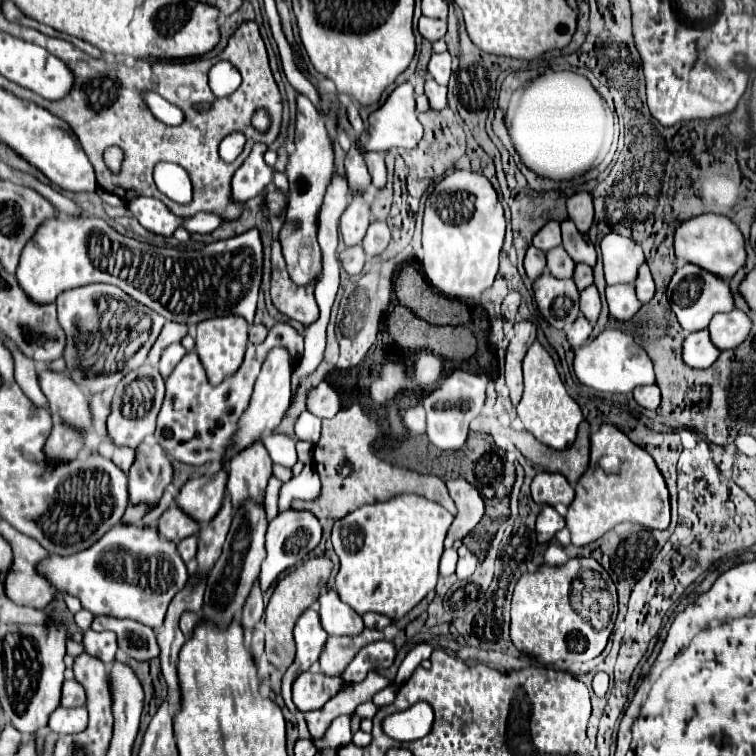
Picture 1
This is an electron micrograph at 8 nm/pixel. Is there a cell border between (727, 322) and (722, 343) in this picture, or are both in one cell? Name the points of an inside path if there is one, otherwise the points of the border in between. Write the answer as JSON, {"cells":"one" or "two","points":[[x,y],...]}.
{"cells":"one","points":[[720,331]]}

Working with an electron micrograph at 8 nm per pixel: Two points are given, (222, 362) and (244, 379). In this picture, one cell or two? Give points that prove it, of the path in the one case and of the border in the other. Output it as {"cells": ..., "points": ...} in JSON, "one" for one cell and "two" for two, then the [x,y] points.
{"cells":"two","points":[[197,351],[210,383],[218,385],[227,376],[237,372],[238,367],[240,367],[244,360],[247,347]]}

